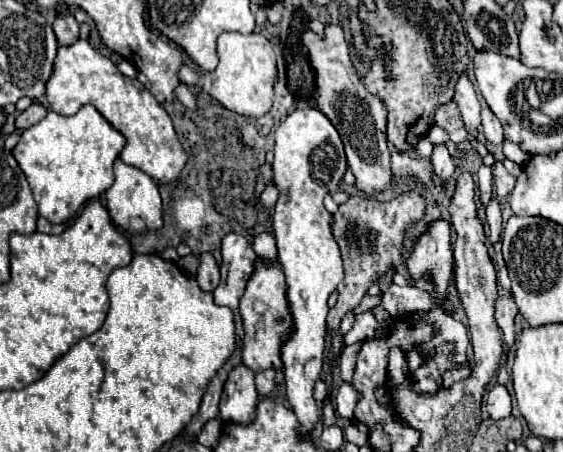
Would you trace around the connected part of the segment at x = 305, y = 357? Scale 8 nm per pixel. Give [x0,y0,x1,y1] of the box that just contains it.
[273,108,347,436]

